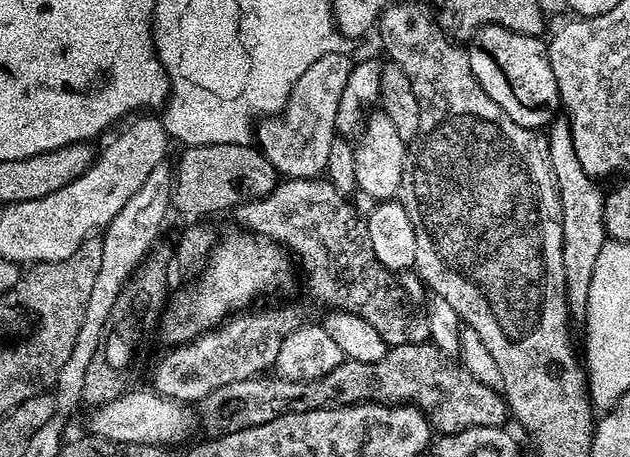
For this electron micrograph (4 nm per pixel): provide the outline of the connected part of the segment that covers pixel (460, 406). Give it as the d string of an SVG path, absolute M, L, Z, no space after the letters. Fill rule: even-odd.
M429 341L421 344L399 344L390 346L385 356L378 363L362 363L356 360L344 360L337 367L323 376L313 380L293 380L278 375L260 375L249 380L238 380L227 383L217 391L209 391L205 399L197 403L197 417L208 429L208 434L221 435L237 430L245 430L261 423L272 422L285 414L300 414L303 411L332 409L335 406L359 405L365 402L377 402L379 405L413 405L426 413L432 428L441 435L460 433L469 427L502 428L509 419L506 398L493 388L477 381L469 371L454 357L445 355L443 351Z

